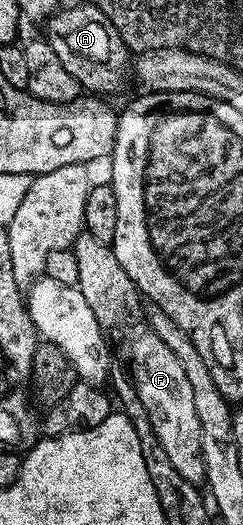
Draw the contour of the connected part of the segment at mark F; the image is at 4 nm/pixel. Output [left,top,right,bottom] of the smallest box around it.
[129,329,205,484]

